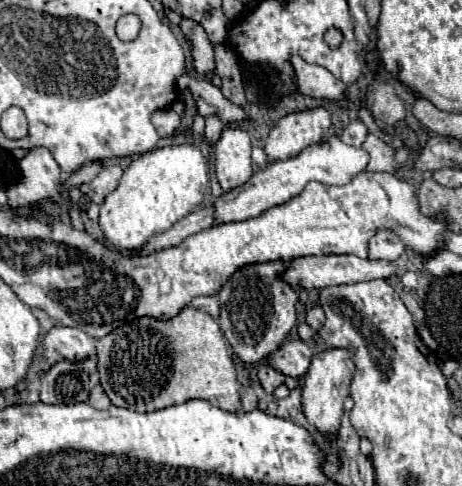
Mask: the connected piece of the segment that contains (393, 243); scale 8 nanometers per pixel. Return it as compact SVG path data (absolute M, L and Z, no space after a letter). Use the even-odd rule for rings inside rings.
M381 230L369 240L369 258L373 260L397 260L405 252L403 242L391 230Z

